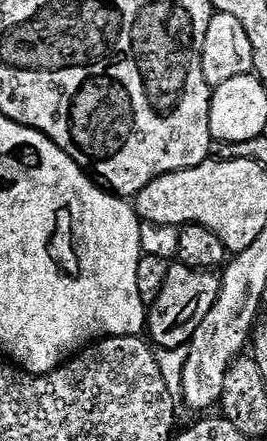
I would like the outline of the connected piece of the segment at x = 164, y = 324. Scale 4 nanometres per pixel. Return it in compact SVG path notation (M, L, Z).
M178 263L169 264L169 275L165 277L165 287L161 287L161 295L157 297L157 303L150 305L147 315L145 333L150 344L156 350L182 349L190 345L205 315L213 311L221 285L222 280L218 272L205 273Z

